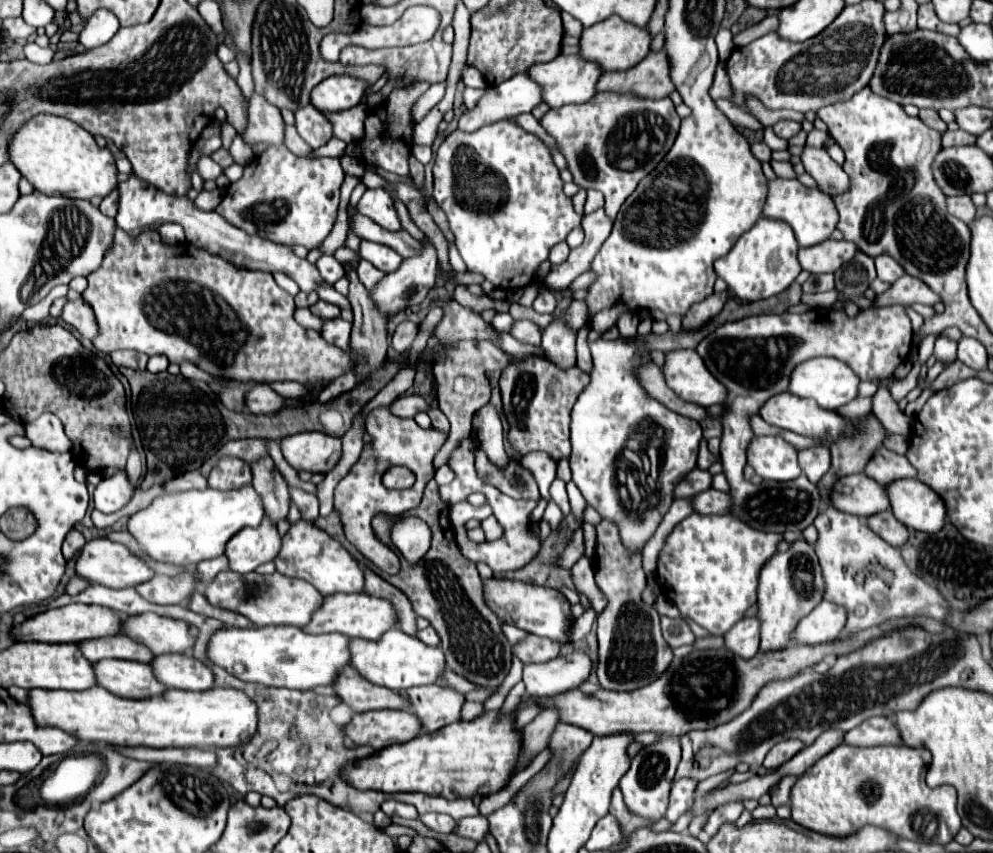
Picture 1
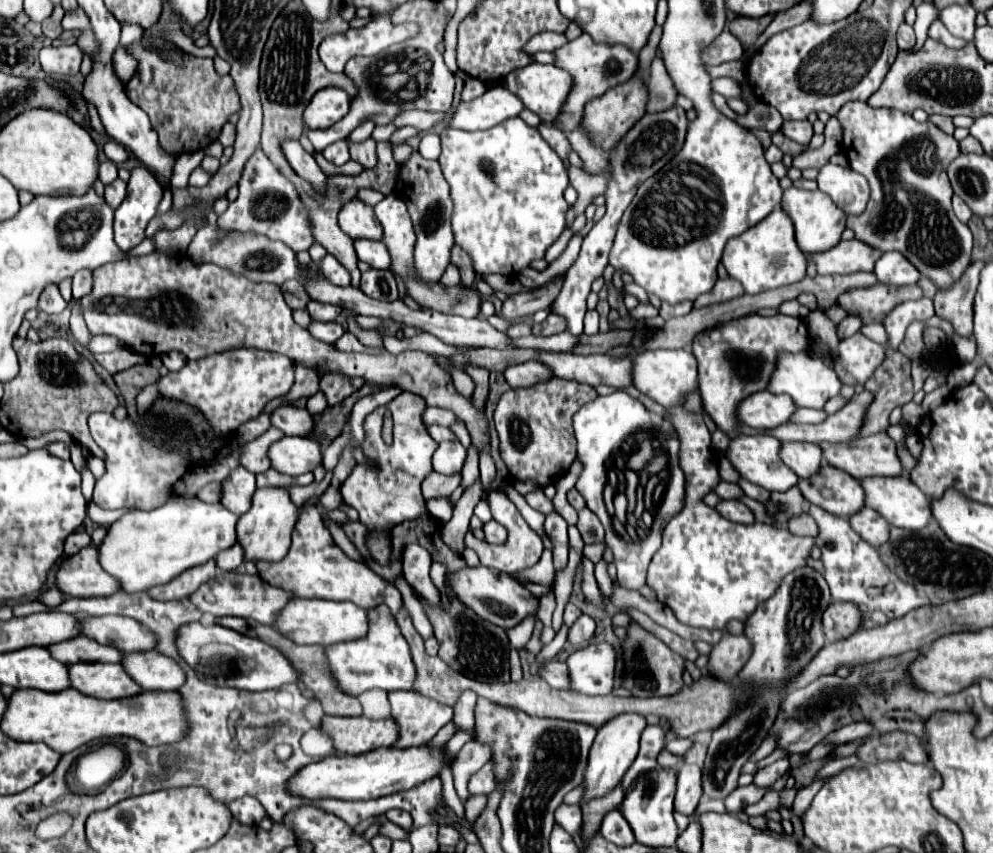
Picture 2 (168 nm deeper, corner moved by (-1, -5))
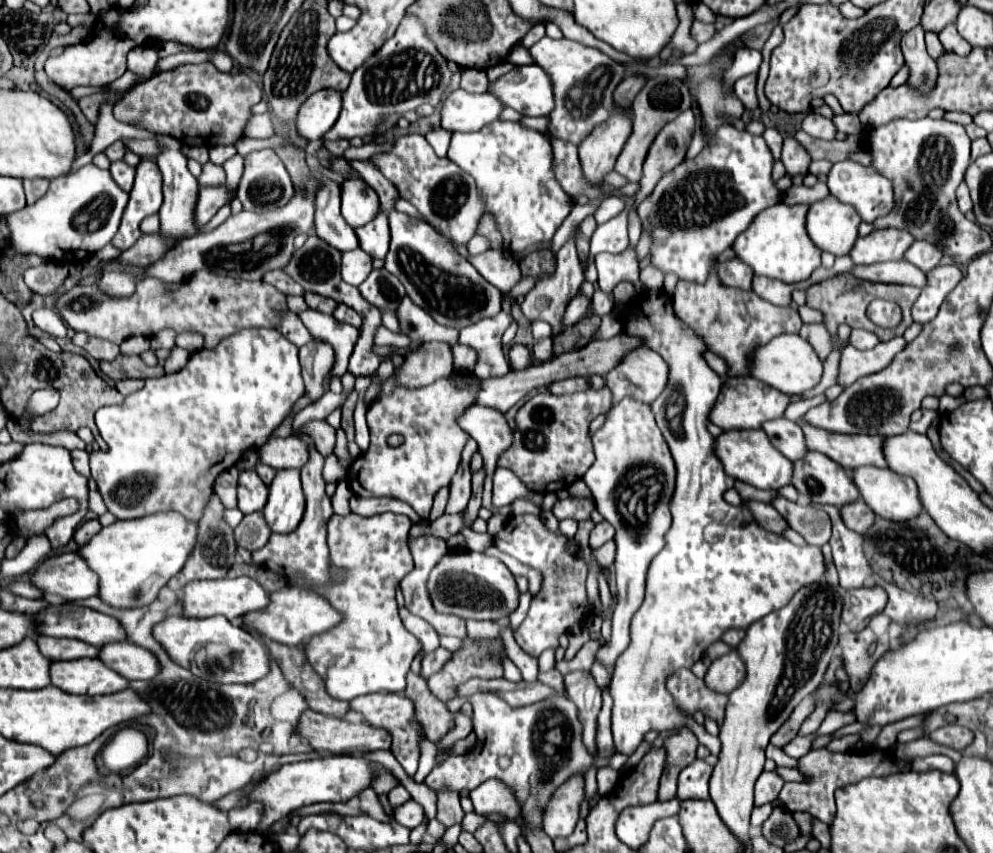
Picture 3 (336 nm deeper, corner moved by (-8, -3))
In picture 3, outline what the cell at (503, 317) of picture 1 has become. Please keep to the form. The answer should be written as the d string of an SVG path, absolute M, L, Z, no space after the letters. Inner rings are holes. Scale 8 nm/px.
M544 338L544 340L534 340L532 352L538 360L548 362L552 358L552 338Z

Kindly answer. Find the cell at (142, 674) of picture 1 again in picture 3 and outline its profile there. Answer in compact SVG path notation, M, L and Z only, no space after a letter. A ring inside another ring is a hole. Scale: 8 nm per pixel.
M100 658L52 662L50 678L54 686L70 694L100 696L128 688L128 680L106 664L102 664Z

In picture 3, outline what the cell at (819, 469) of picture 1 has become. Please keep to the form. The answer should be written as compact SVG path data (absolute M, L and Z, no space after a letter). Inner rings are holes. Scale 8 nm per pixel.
M786 418L780 420L770 420L768 424L762 426L762 430L768 434L770 442L792 462L806 458L808 448L806 448L806 438L802 428L796 422L790 422Z

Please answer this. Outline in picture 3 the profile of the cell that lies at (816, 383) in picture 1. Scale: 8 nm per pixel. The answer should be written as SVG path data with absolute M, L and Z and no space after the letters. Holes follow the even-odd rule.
M784 334L770 340L766 346L758 348L752 356L752 376L764 384L782 390L790 396L802 396L804 392L818 386L822 378L822 360L814 352L808 340L802 340L798 334Z

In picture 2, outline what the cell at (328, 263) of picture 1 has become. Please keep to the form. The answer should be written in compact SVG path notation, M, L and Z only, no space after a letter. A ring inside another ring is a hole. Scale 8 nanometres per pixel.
M327 254L327 256L319 262L319 266L321 266L323 276L325 276L331 284L335 284L335 286L349 286L349 284L351 284L349 270L347 270L333 254Z

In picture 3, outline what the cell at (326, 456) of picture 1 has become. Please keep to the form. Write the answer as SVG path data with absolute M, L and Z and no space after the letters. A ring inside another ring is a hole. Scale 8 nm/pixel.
M298 436L288 438L270 438L264 446L258 448L260 462L270 464L276 470L296 468L300 470L310 460L310 448Z

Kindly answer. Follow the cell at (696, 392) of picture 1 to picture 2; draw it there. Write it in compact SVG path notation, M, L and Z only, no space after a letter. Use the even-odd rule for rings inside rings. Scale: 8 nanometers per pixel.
M655 350L643 352L633 358L633 386L645 394L647 398L655 400L657 404L669 408L683 400L685 392L697 388L697 362L695 356L687 350Z

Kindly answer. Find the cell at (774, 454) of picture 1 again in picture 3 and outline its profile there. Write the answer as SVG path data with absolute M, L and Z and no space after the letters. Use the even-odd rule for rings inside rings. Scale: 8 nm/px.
M728 430L716 438L716 454L722 460L724 470L746 484L752 484L762 490L780 490L786 484L792 484L794 464L770 444L766 432L762 430Z

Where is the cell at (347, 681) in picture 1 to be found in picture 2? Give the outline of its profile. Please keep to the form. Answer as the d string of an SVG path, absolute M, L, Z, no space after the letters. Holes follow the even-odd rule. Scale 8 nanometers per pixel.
M217 618L215 622L221 624L221 626L225 626L225 628L237 630L237 632L241 632L245 636L255 636L255 638L271 644L273 648L281 650L289 658L291 666L299 672L299 682L303 682L305 688L313 692L313 698L323 704L325 714L331 714L331 716L359 716L361 714L359 700L351 698L351 696L343 696L343 692L339 692L337 686L335 686L335 682L331 680L331 674L327 670L327 658L325 658L325 648L323 646L319 646L319 644L313 644L313 646L293 644L291 640L283 638L277 630L273 630L271 626L265 626L265 624L259 624L255 620L247 620L247 618Z

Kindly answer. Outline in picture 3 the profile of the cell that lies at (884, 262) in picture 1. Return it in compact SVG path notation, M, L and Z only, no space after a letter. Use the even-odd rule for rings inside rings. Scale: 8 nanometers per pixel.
M914 242L908 250L906 250L906 256L904 256L906 262L914 264L916 268L920 268L922 272L930 272L932 268L936 268L942 260L942 252L934 246L930 246L928 242Z

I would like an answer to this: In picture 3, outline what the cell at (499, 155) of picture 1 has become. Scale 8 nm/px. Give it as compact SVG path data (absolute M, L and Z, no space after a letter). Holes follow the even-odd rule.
M496 120L478 132L454 132L448 148L448 158L454 160L454 164L458 164L464 172L474 176L484 202L484 212L494 216L496 226L502 234L502 246L512 254L520 254L534 244L550 242L554 232L560 228L574 206L572 198L562 190L554 176L554 156L548 138L544 138L536 130L522 126L520 122Z

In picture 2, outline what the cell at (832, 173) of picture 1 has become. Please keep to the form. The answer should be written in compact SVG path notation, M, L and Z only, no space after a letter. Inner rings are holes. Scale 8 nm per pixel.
M827 164L819 170L817 176L819 190L831 196L831 200L845 214L863 214L871 196L871 188L867 178L857 174L851 168Z

